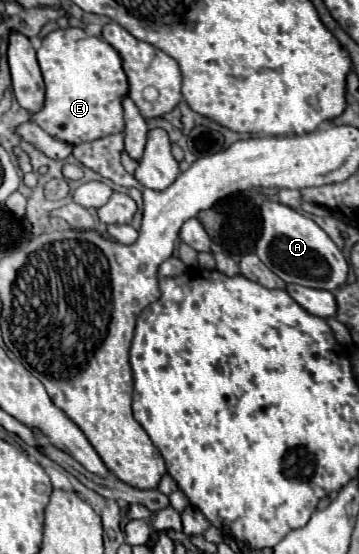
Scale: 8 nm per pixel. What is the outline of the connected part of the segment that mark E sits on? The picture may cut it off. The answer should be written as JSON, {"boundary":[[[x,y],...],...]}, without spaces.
{"boundary":[[[81,28],[49,32],[37,50],[37,62],[45,80],[45,108],[31,114],[31,122],[53,138],[71,146],[103,138],[123,130],[121,98],[129,92],[121,58],[103,38],[87,36]]]}

